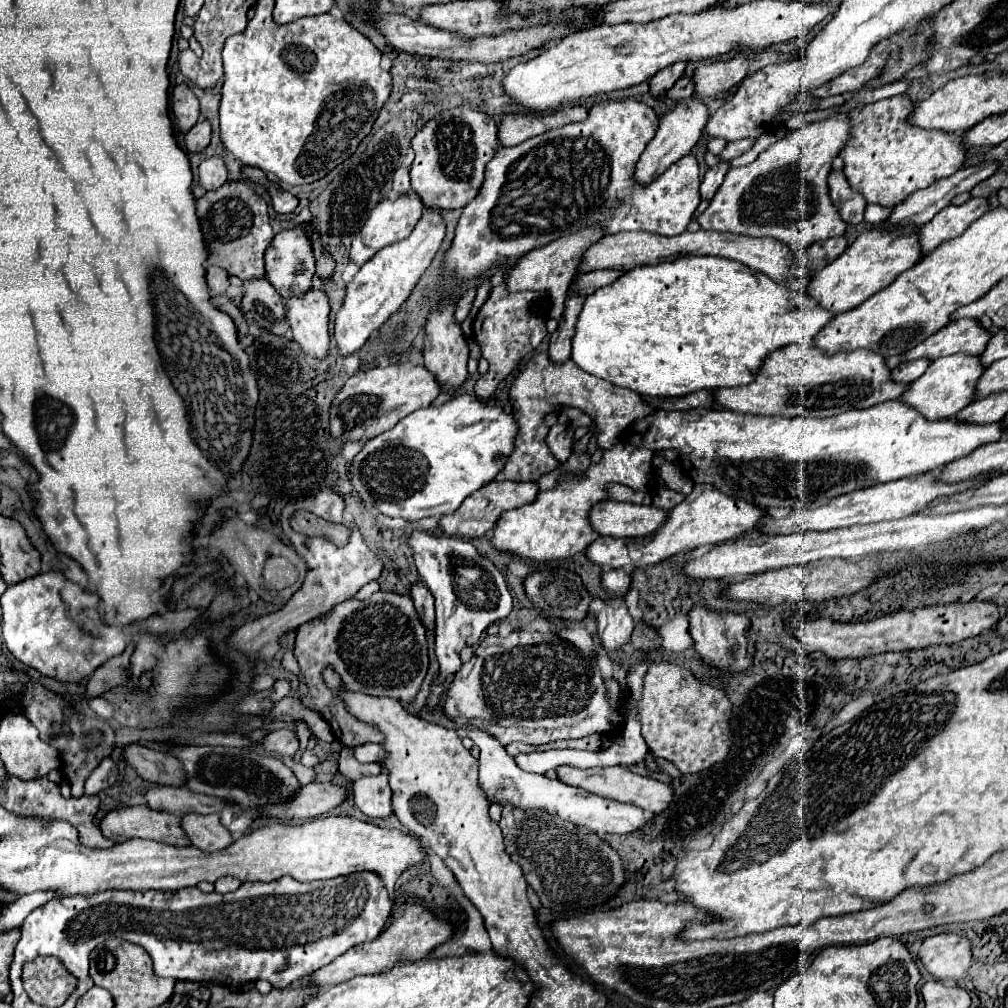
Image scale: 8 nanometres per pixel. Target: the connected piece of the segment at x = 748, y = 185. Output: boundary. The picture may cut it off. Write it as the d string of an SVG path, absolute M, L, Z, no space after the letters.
M836 113L832 119L824 119L820 123L804 125L802 129L786 135L784 139L770 145L760 157L744 167L730 169L724 177L724 183L716 191L708 209L698 215L698 223L706 231L730 231L748 237L772 237L792 251L802 251L816 241L824 241L830 237L842 237L846 231L846 223L840 219L828 195L828 173L832 169L832 159L838 155L842 145L850 137L848 117L846 113Z

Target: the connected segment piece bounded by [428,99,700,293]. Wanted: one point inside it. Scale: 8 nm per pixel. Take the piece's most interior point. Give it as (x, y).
(562, 181)

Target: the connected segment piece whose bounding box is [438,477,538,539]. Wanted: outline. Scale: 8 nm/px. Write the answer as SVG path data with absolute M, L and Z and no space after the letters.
M496 477L494 481L490 481L488 485L484 485L476 493L472 493L472 497L468 497L468 501L464 501L464 505L460 505L460 509L456 509L456 513L444 515L438 523L438 529L442 535L448 535L448 537L462 537L462 539L484 537L494 527L500 513L534 501L536 493L538 493L536 483L516 483L516 481Z

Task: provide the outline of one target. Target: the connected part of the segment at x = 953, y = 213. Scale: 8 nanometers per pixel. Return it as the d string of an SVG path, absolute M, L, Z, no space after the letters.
M972 197L964 205L958 205L958 207L948 205L946 209L936 213L936 217L926 225L922 225L916 233L922 255L928 255L944 241L960 237L986 211L988 211L988 199Z

